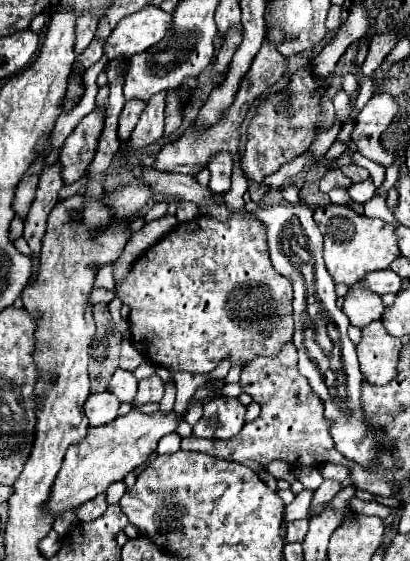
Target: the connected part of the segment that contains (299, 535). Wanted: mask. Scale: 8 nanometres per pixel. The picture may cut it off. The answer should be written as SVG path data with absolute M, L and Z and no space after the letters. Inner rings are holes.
M307 519L287 523L287 539L289 541L303 541L307 535Z

